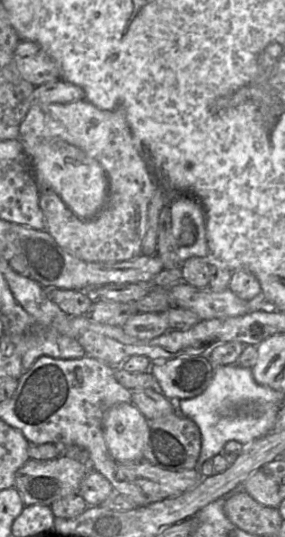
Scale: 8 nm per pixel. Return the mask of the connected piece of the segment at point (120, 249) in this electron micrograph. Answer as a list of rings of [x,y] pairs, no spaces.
[[[87,100],[66,104],[33,102],[20,123],[19,139],[28,155],[33,154],[33,148],[47,138],[65,141],[97,160],[108,178],[108,197],[97,216],[82,219],[53,190],[40,189],[39,203],[45,230],[63,249],[87,262],[121,262],[141,255],[149,203],[157,185],[134,145],[122,112],[101,110]]]

